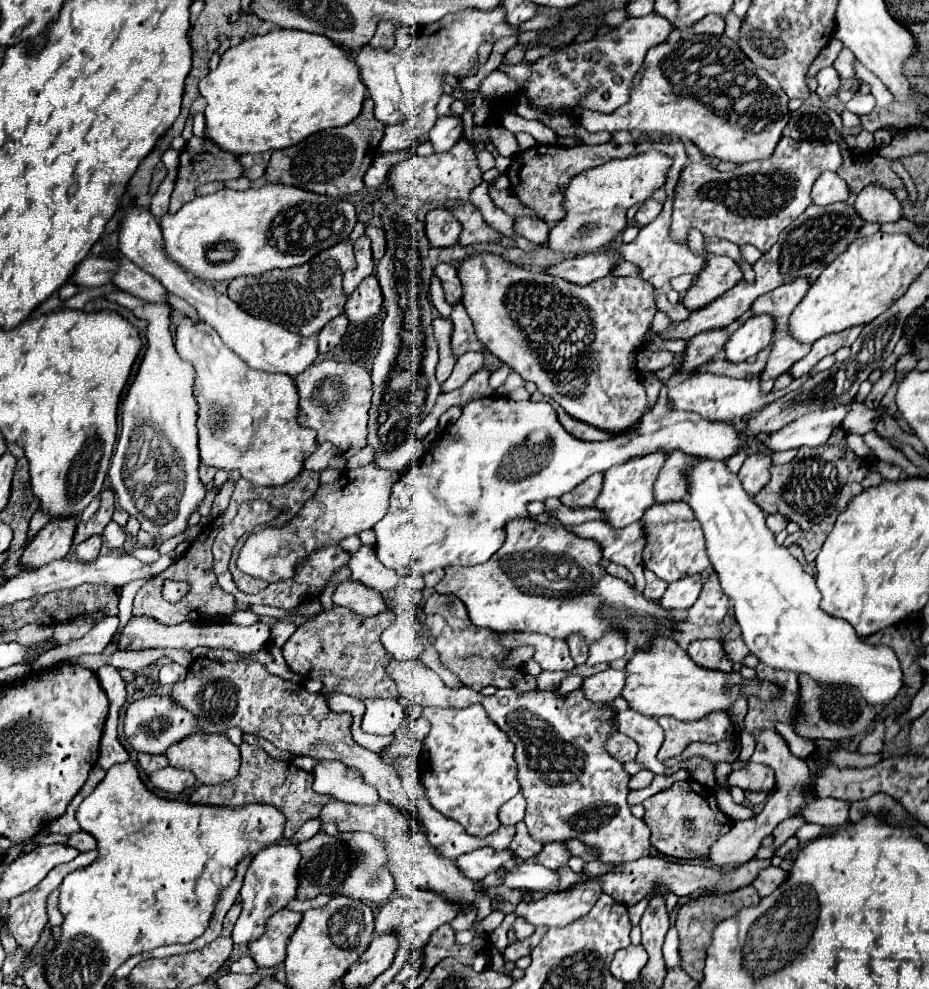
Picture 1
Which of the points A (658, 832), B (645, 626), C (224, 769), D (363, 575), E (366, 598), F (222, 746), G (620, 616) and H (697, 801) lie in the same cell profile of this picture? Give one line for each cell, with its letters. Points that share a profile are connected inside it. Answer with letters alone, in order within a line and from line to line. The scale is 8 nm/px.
A H
B G
C F
D
E

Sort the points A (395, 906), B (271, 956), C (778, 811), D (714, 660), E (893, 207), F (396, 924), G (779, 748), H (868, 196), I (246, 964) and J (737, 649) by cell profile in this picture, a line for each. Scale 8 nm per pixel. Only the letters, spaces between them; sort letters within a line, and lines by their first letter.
A F
B
C G
D
E H
I
J

